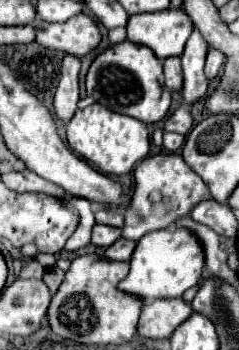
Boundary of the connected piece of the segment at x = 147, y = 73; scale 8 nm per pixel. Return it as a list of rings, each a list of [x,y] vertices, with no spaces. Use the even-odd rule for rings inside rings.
[[[129,40],[109,46],[91,62],[85,76],[85,88],[87,96],[91,96],[97,104],[145,124],[163,120],[171,104],[171,94],[163,82],[161,60],[147,46],[139,46]]]

